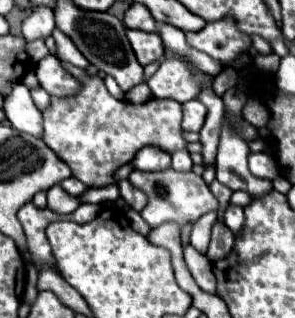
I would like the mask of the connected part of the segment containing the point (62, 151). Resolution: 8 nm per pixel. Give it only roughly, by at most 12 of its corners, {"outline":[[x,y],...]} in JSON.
{"outline":[[99,76],[51,96],[41,140],[89,188],[143,146],[185,150],[181,104],[113,98]]}

